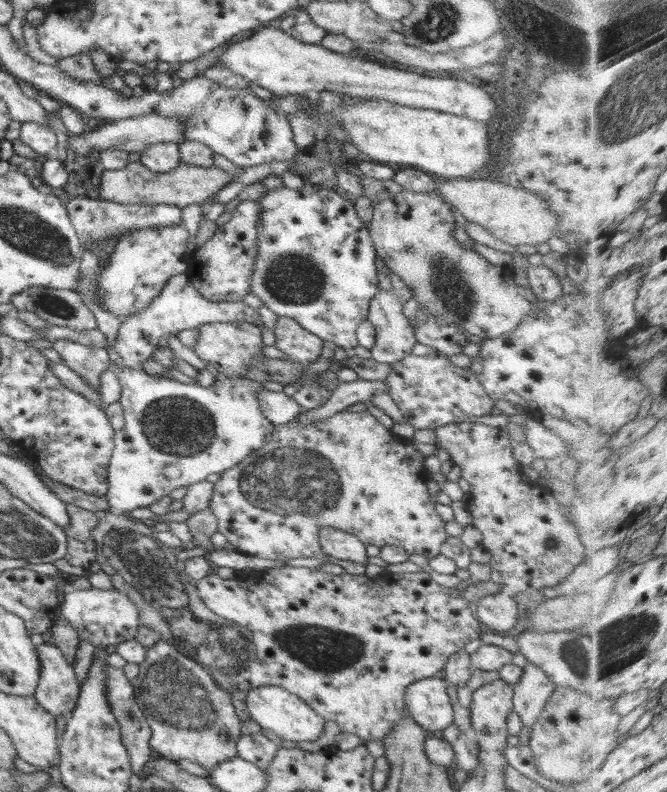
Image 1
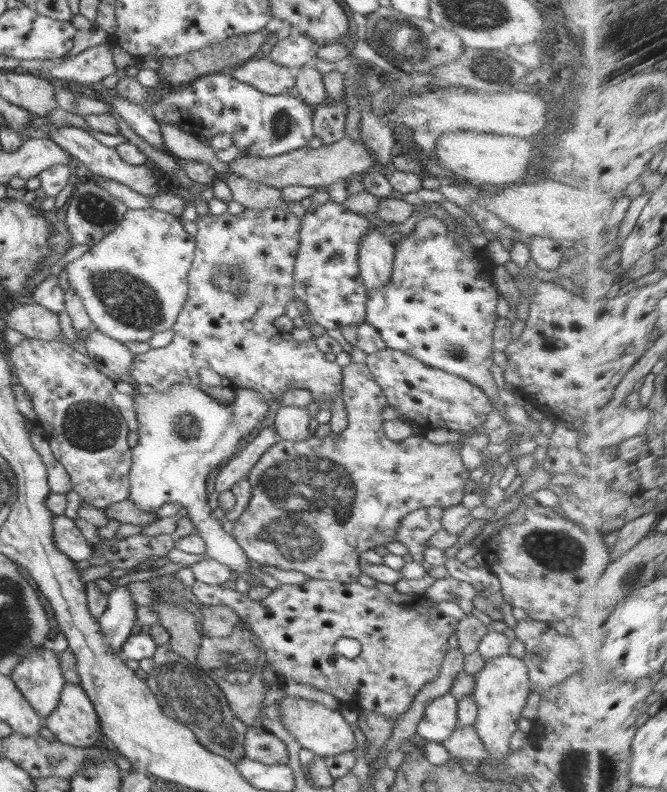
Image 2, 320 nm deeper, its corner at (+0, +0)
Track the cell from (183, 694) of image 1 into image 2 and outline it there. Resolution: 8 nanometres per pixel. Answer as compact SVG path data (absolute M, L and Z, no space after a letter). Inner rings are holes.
M158 645L152 660L154 668L145 683L160 703L162 712L170 720L190 728L204 748L238 764L245 757L244 739L248 727L234 715L223 690L200 666L174 652L169 645Z

